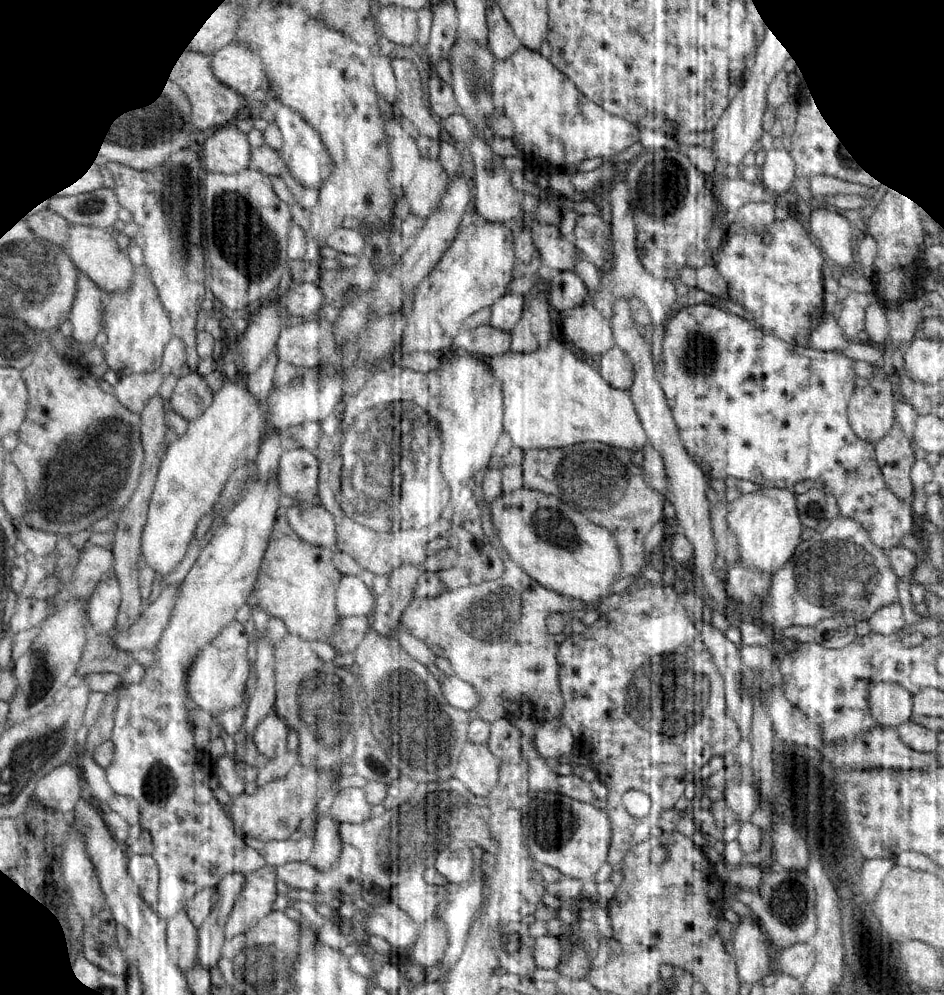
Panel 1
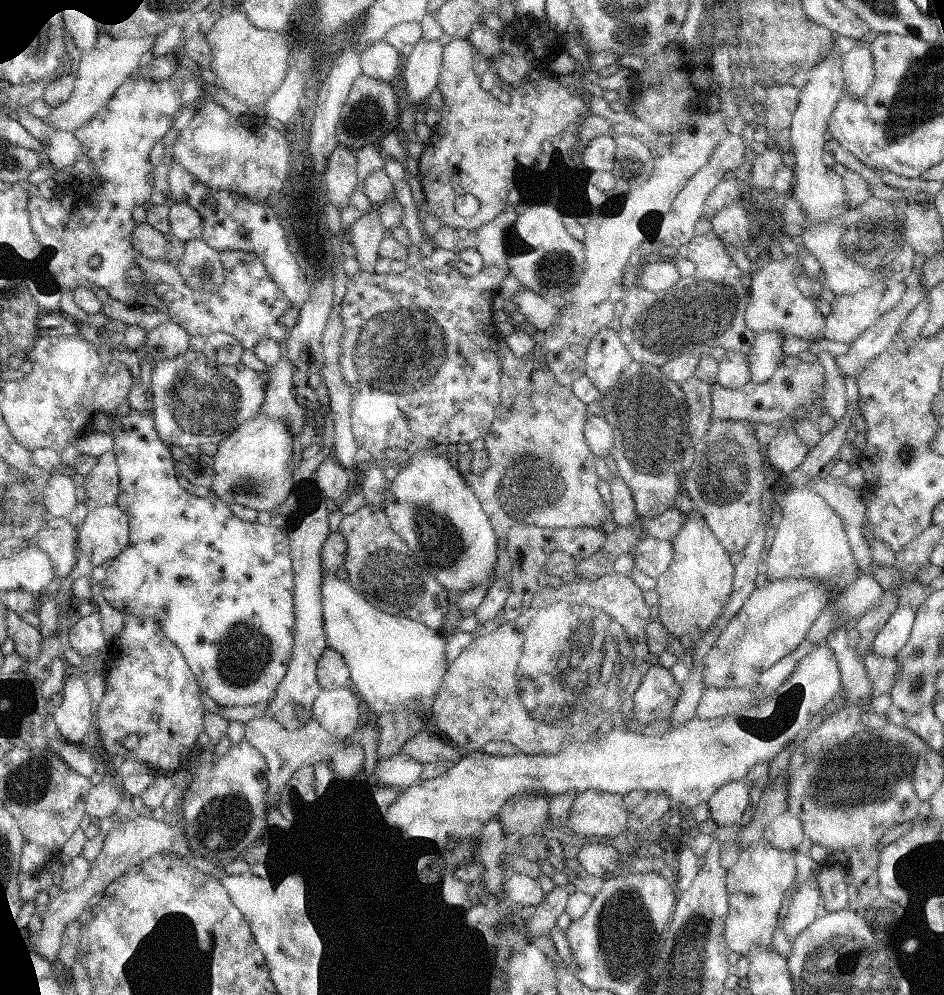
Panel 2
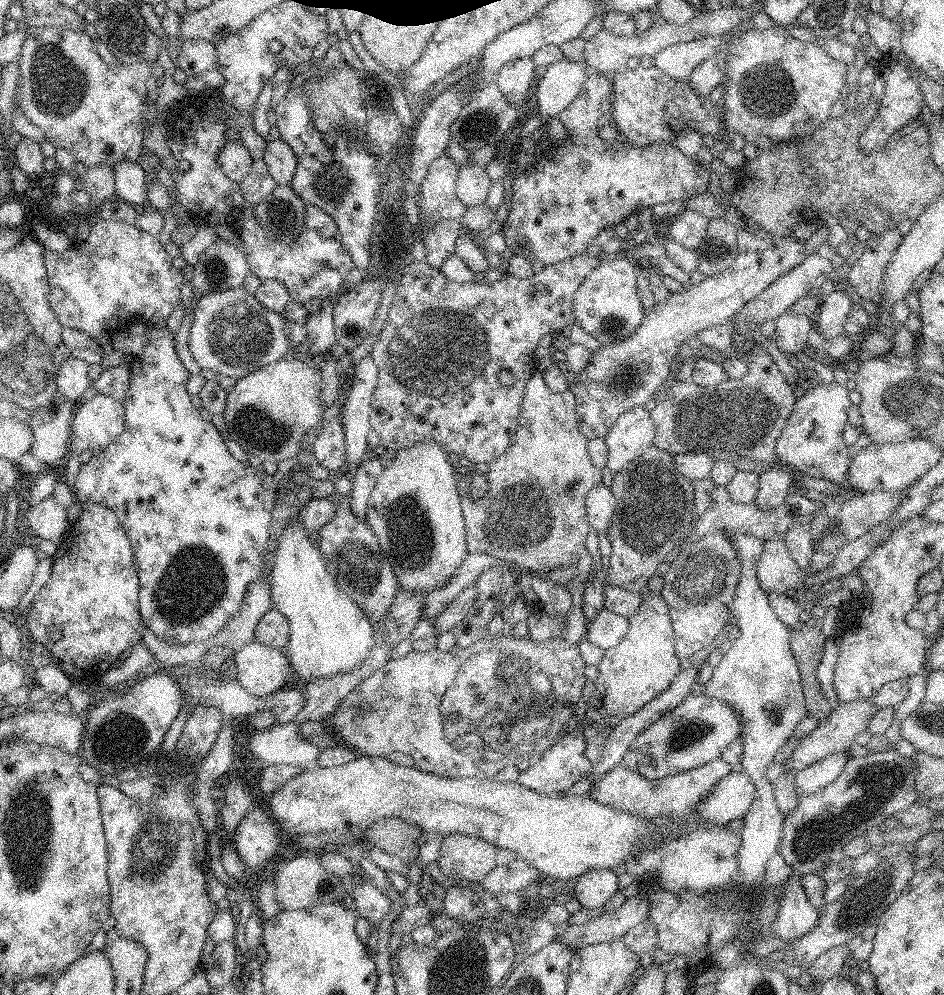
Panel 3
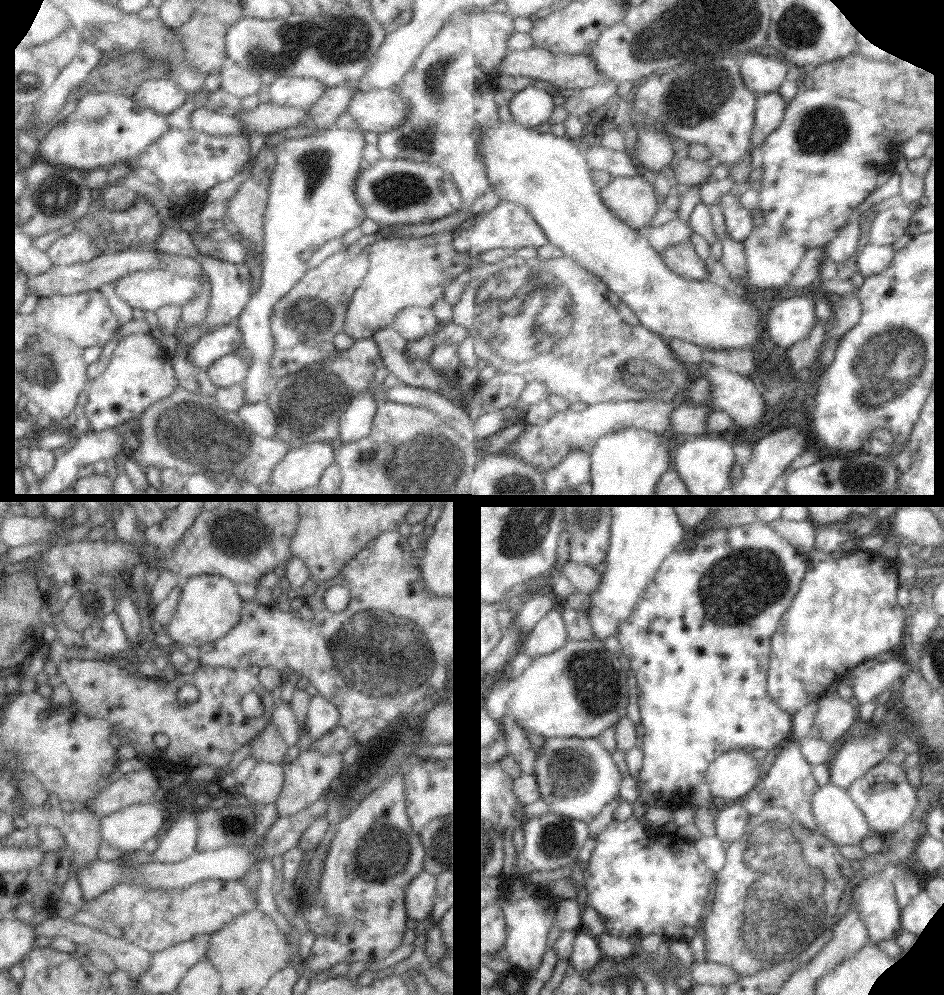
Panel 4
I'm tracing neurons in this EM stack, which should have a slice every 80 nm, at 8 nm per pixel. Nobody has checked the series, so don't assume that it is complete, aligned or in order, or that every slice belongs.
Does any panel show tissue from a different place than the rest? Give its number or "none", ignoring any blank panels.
none

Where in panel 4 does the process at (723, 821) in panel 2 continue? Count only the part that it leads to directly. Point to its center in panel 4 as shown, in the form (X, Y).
(531, 107)

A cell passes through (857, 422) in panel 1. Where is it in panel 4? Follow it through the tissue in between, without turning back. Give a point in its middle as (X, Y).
(733, 774)

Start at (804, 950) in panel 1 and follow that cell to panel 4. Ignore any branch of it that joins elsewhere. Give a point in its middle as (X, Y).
(180, 841)

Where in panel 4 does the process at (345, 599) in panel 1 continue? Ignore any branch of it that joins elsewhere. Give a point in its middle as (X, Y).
(415, 323)

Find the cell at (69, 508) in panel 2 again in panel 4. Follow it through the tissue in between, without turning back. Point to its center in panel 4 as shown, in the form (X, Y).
(731, 823)

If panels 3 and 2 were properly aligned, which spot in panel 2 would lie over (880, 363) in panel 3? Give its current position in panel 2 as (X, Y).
(820, 213)

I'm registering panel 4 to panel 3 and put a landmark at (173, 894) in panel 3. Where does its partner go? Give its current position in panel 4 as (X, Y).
(897, 315)

